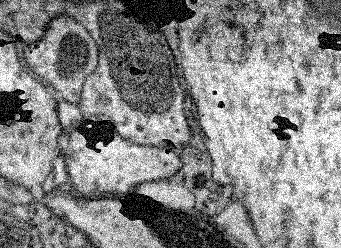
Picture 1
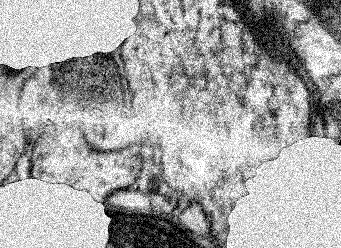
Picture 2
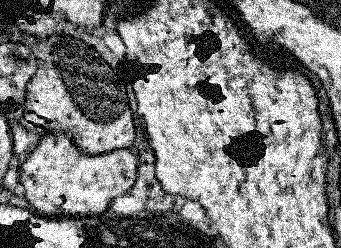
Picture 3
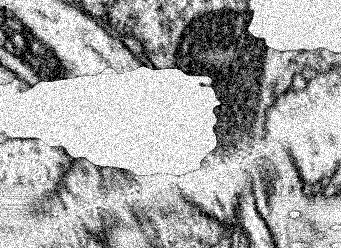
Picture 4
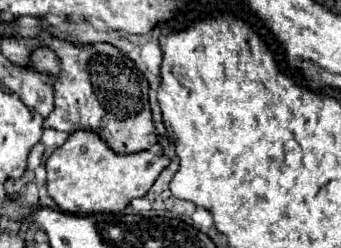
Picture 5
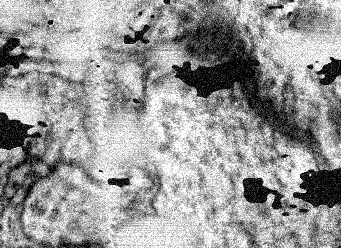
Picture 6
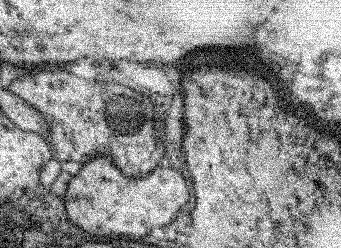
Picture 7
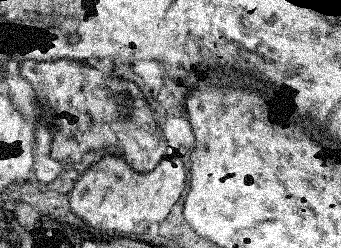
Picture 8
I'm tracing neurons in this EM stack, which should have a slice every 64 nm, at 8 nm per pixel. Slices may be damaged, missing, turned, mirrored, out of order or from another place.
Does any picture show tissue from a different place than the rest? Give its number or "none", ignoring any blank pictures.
4

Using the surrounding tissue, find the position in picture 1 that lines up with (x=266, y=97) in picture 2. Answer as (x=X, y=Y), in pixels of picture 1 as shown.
(x=328, y=94)

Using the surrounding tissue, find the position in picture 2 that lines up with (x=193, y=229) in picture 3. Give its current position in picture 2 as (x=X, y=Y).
(x=192, y=238)

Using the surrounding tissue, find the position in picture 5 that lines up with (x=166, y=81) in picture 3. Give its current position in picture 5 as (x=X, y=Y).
(x=200, y=90)

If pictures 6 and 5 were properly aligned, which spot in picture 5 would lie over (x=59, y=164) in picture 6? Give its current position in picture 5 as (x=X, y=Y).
(x=76, y=133)

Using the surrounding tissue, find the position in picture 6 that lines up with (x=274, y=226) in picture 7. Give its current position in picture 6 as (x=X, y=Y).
(x=233, y=227)

